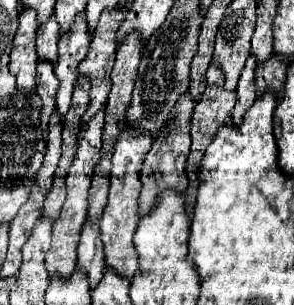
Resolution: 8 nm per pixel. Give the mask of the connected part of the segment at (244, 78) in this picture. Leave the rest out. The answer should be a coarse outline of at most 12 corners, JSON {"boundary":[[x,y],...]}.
{"boundary":[[249,57],[239,77],[233,125],[241,125],[243,115],[257,99],[255,59]]}

